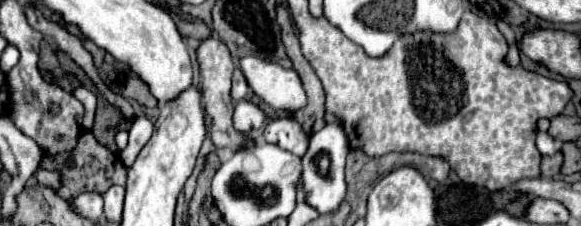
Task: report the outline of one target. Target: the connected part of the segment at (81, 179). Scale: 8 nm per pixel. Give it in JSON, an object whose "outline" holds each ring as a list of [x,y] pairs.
{"outline":[[[84,132],[84,134],[80,136],[80,142],[78,142],[78,146],[70,152],[70,156],[74,158],[74,168],[66,168],[66,158],[68,158],[68,154],[52,156],[52,158],[46,158],[46,160],[42,162],[44,168],[60,168],[60,170],[62,170],[62,180],[64,180],[64,184],[62,184],[60,190],[56,190],[58,196],[64,196],[64,198],[68,200],[68,198],[76,198],[76,196],[80,196],[80,194],[84,194],[84,192],[98,192],[98,194],[102,194],[102,192],[106,192],[106,190],[108,190],[110,186],[114,186],[114,184],[118,184],[118,186],[124,186],[124,184],[126,184],[126,166],[124,166],[122,160],[120,160],[116,154],[112,154],[106,146],[98,144],[96,138],[92,136],[92,132]]]}

